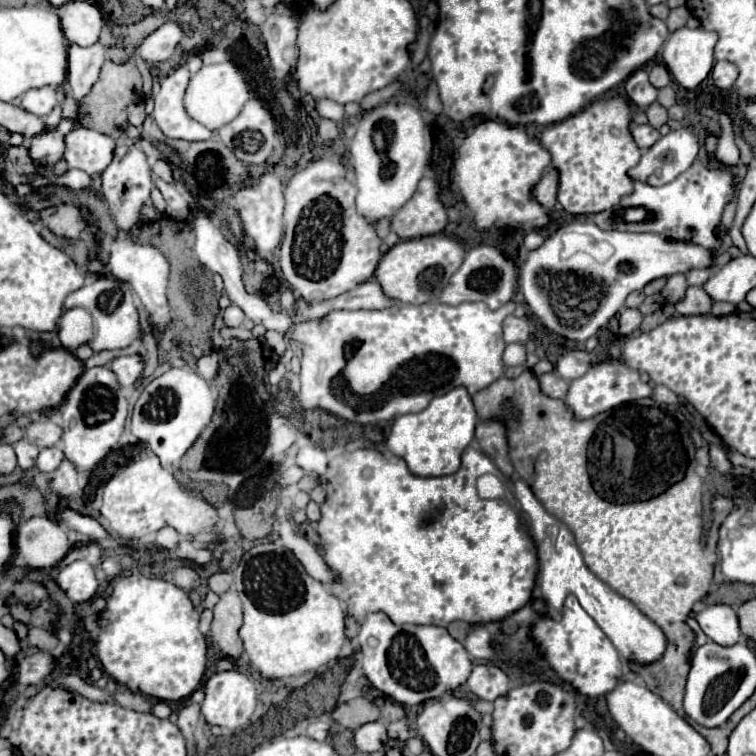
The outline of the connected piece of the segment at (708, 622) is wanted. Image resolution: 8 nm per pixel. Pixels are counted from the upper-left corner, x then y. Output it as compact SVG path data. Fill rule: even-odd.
M710 605L698 611L696 621L702 631L718 645L736 645L740 641L738 613L730 605Z

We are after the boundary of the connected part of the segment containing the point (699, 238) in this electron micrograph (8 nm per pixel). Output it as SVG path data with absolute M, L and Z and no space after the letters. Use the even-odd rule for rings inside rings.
M694 163L688 171L684 171L676 181L654 187L642 181L636 181L632 197L624 197L616 209L608 209L604 213L592 215L592 221L596 221L598 227L604 231L630 231L630 233L660 233L672 241L680 243L694 243L702 245L710 251L720 249L722 237L716 233L716 229L722 225L722 213L724 207L734 199L734 179L736 175L730 173L724 165L702 165ZM628 207L644 207L652 219L644 223L626 223L624 211Z

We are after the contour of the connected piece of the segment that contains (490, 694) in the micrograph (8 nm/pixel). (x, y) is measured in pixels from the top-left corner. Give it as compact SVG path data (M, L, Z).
M476 665L466 681L468 691L484 701L496 701L498 697L506 697L510 691L508 677L494 665Z

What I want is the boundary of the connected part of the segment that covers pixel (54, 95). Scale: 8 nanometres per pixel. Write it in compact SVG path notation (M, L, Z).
M40 87L40 89L30 89L24 93L24 99L22 99L22 109L34 113L34 115L40 115L40 117L46 117L54 105L58 103L58 91L54 87Z

